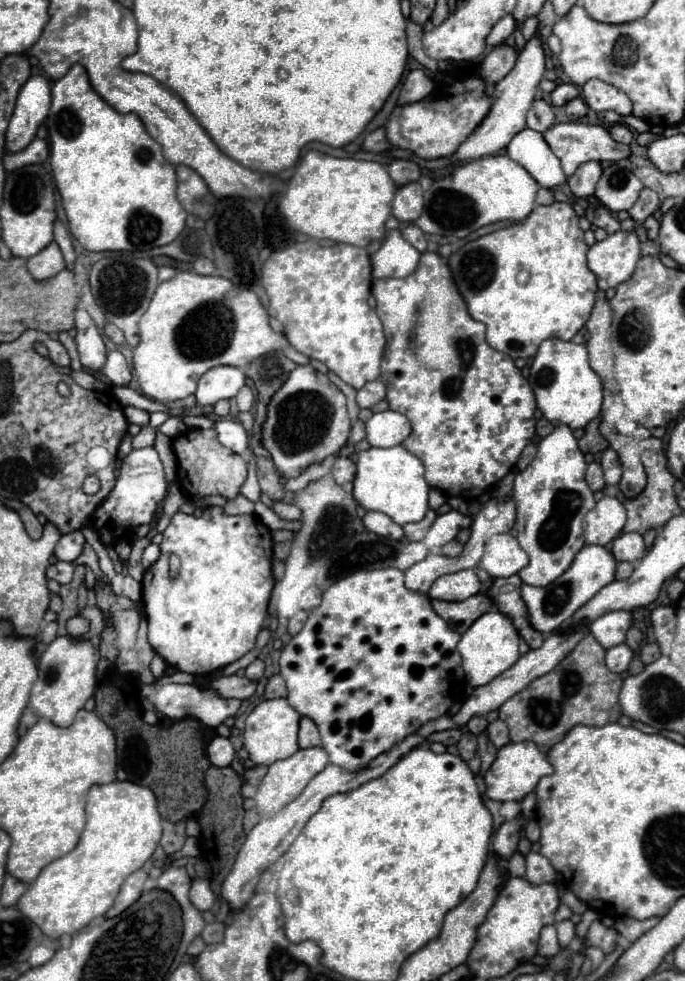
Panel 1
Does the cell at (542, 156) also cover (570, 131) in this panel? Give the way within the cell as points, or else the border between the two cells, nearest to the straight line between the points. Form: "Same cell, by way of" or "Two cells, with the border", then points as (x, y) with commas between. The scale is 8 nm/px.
Two cells, with the border (543, 133), (547, 144), (557, 155), (557, 158), (561, 160), (563, 170), (568, 177)

